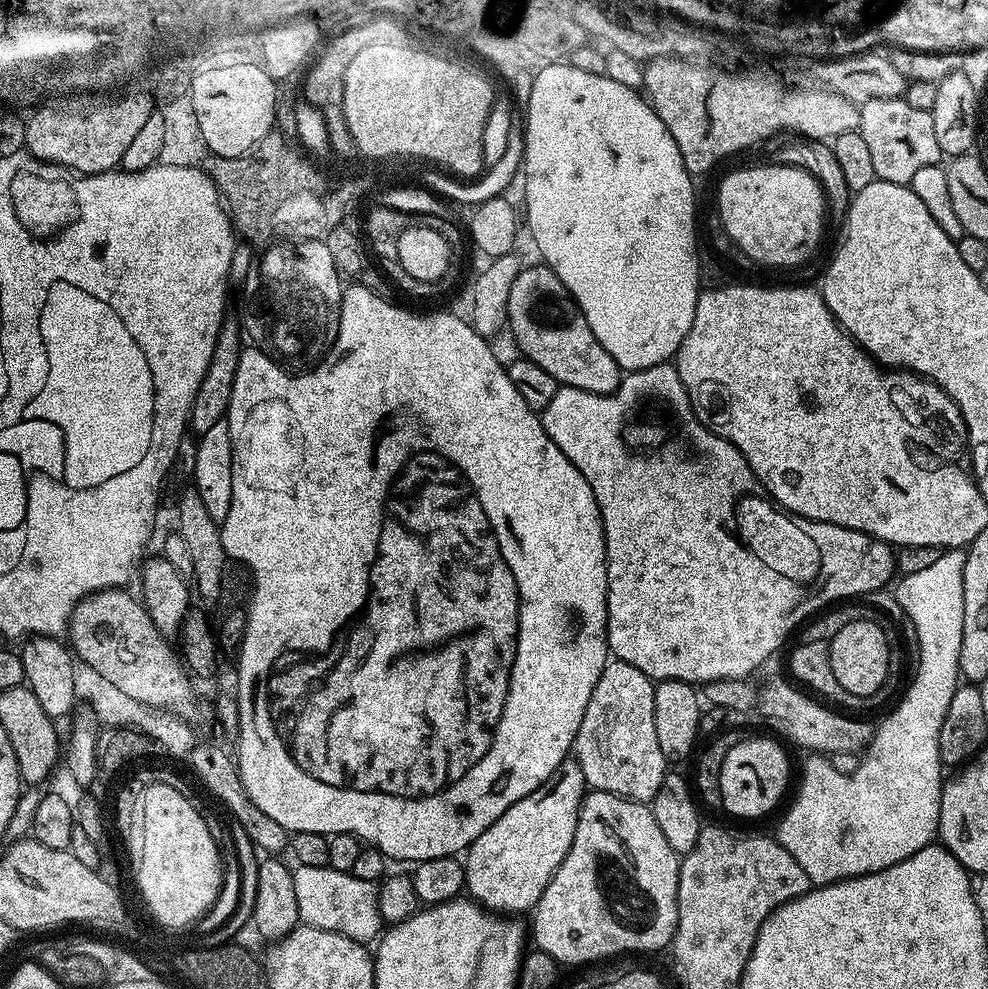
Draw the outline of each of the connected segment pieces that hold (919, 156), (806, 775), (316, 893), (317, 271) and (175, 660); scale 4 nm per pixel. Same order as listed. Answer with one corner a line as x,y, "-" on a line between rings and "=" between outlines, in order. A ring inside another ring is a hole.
874,98
859,105
860,126
858,131
870,149
877,180
911,185
914,174
922,166
940,164
942,153
938,138
934,135
934,122
931,112
917,110
903,98
=
949,548
941,551
938,562
934,562
926,570
918,570
918,574
904,576
901,579
901,584
894,589
896,601
900,603
902,610
908,615
908,621
916,628
914,644
915,647
920,647
920,661
916,664
916,677
913,678
912,685
908,688
908,693
897,702
896,709
880,725
878,723
875,725
872,740
861,755
858,769
854,770
854,774
838,774
838,770
834,770
831,759
825,758
820,754
812,754
807,757
809,760
805,762
802,770
796,801
789,806
788,813
781,818
780,825
777,826
776,832
774,831
774,839
783,848
790,850
790,854
794,854
794,862
798,862
798,866
802,866
802,870
806,870
806,878
813,885
836,884
840,880
849,880
855,876
865,876
871,872
886,870
898,862
910,858
910,854
918,854
918,850
922,850
926,845
933,843
937,839
940,826
940,799
944,789
942,779
940,780
942,765
940,755
938,754
938,730
942,730
942,718
946,718
946,710
950,710
950,698
954,698
958,681
961,679
960,651
962,650
962,614
964,613
965,555
964,548
=
299,866
293,871
294,898
299,919
303,923
342,934
351,940
367,945
382,932
378,910
378,887
373,881
363,880
351,872
339,872
333,868
=
313,238
303,243
276,242
272,249
255,261
250,280
244,282
244,320
242,328
253,345
264,355
281,366
291,366
300,370
305,366
315,366
328,355
336,340
335,325
340,321
340,298
342,281
334,266
327,243
=
123,587
104,588
101,592
95,592
78,601
75,610
72,611
72,618
68,621
66,633
67,639
72,639
71,651
80,662
93,667
99,674
102,674
113,686
116,694
134,698
135,701
144,703
148,708
163,710
173,717
188,718
188,715
196,708
196,692
192,689
193,677
186,671
177,649
173,645
171,648
168,645
171,643
164,633
158,630
158,626
154,626
143,603
137,597
135,600
130,593
124,591
128,590

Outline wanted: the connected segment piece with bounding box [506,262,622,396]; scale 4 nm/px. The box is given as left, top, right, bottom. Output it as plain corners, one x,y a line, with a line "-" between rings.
543,262
535,263
524,266
510,287
506,328
509,333
512,331
512,336
520,347
519,355
530,362
538,362
538,366
542,366
542,370
546,370
546,374
550,374
550,378
554,378
557,385
586,390
599,396
610,395
621,382
622,370
614,362
614,358
606,354
602,342
594,338
590,322
586,322
575,298
566,290
558,274
554,274
554,270

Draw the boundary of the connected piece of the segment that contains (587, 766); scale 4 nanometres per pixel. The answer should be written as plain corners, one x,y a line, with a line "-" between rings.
615,658
605,664
598,686
594,686
590,702
586,702
586,714
582,714
582,726
578,726
574,745
574,758
580,764
589,789
641,802
651,802
654,794
658,794
658,786
662,786
670,764
664,759
662,746
658,746
658,730
654,730
655,693
656,684
652,677
642,674
638,666
630,666

